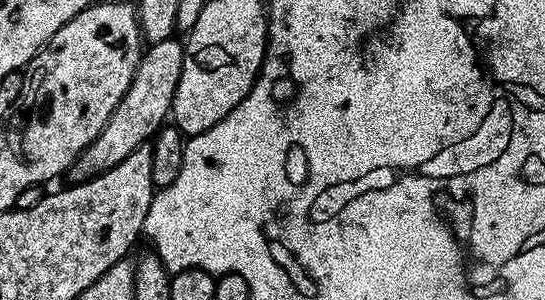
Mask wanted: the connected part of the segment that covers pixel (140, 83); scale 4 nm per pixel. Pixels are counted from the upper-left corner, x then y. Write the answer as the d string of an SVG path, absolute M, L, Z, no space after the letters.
M173 37L153 43L141 55L134 81L130 81L130 89L126 89L122 101L109 117L102 133L80 154L72 167L70 175L73 180L91 179L103 171L114 169L114 165L126 161L134 149L145 146L165 126L172 110L174 93L178 89L178 77L182 77L184 43L178 40L179 38Z

